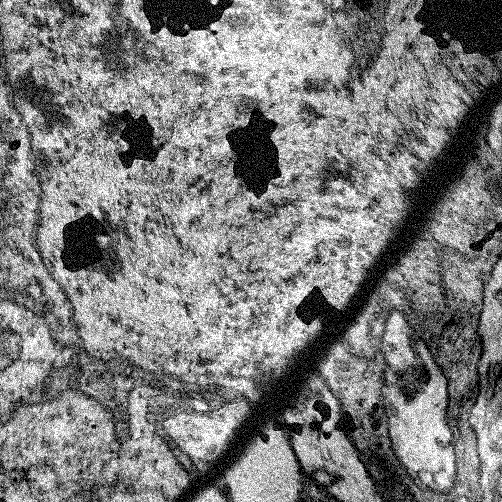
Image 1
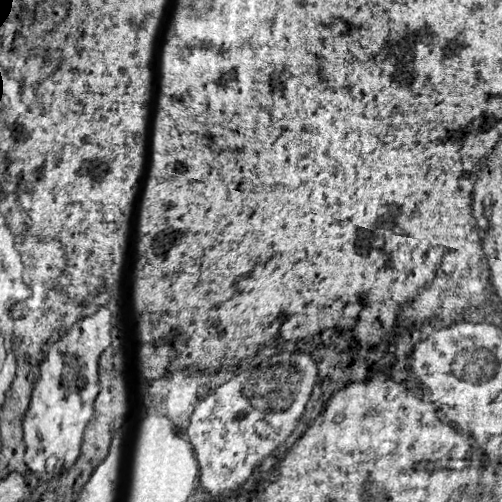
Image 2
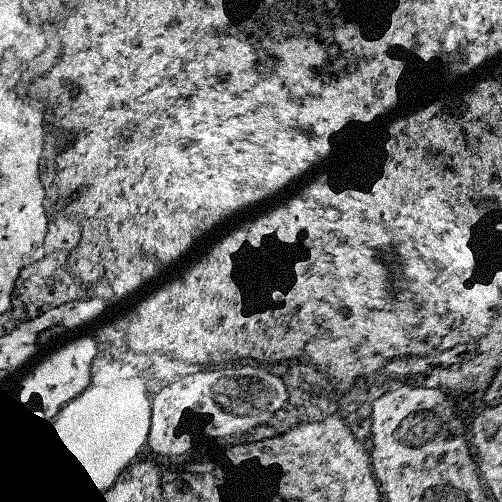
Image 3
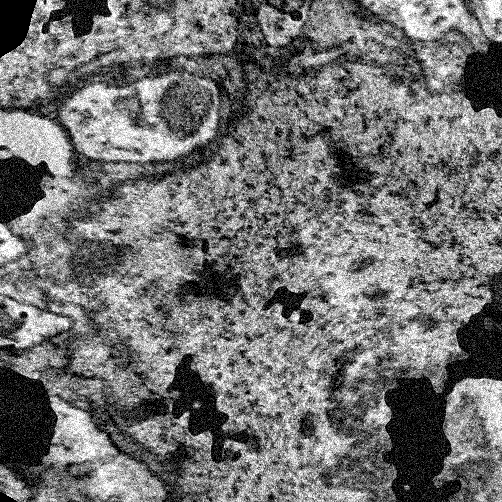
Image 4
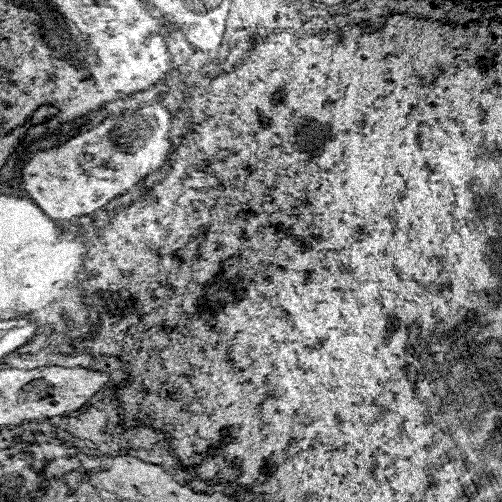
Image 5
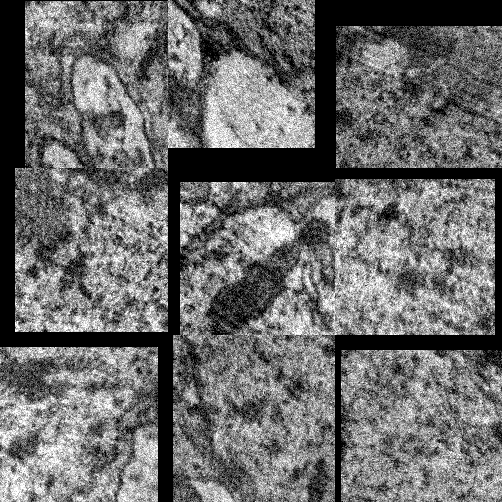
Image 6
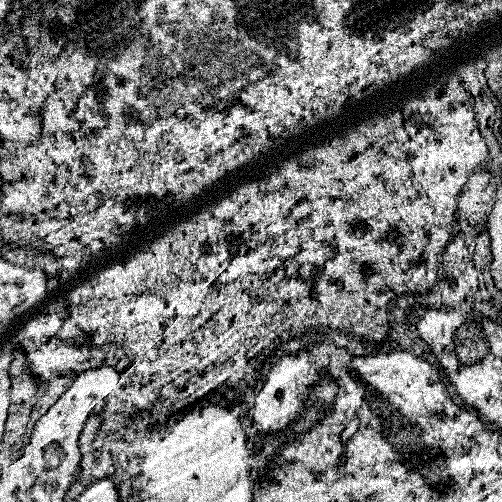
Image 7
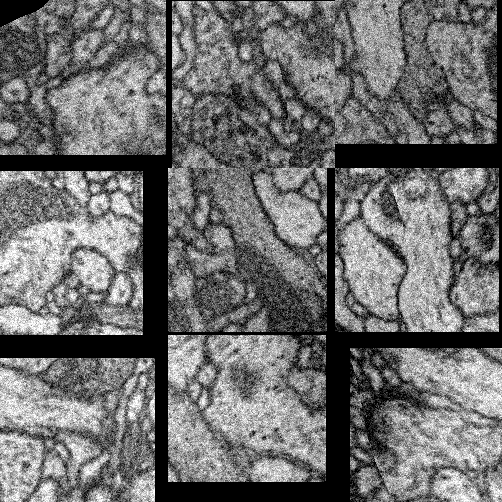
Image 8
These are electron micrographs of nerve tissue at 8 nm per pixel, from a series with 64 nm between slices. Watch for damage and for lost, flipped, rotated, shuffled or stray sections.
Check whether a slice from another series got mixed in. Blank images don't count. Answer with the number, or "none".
8

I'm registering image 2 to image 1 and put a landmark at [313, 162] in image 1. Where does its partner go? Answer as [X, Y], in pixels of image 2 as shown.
[224, 134]

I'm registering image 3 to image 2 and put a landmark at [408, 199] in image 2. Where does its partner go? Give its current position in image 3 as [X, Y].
[423, 250]

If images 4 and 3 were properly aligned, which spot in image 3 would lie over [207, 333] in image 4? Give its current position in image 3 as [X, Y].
[163, 206]

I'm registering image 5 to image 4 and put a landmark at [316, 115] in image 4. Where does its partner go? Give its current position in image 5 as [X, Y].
[268, 94]

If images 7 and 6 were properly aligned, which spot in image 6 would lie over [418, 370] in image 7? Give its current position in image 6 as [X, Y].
[247, 220]

